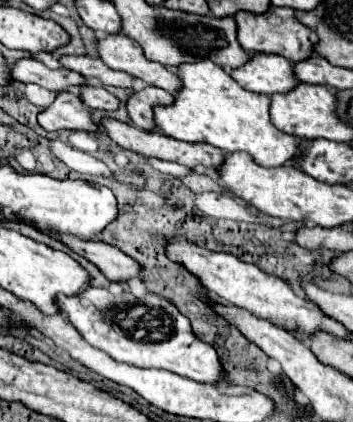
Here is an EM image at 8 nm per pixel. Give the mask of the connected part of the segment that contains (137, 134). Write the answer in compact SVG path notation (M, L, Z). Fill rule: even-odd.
M105 119L103 121L103 127L107 129L107 135L111 137L111 141L115 141L119 147L123 149L129 149L129 151L135 151L139 155L145 155L145 157L155 157L155 159L163 159L163 161L173 161L173 163L179 163L179 165L185 165L189 169L195 169L195 167L205 167L205 169L219 169L225 161L225 153L213 145L189 145L185 141L173 141L171 137L167 135L161 135L159 131L153 131L153 133L147 133L147 131L141 131L137 129L135 125L129 125L129 123L121 123L121 121L115 121L115 119Z

